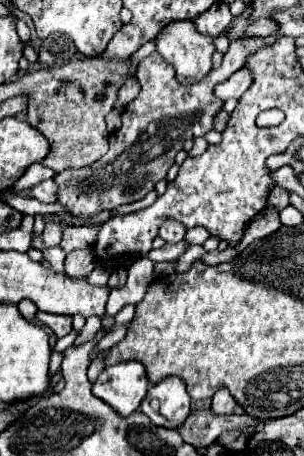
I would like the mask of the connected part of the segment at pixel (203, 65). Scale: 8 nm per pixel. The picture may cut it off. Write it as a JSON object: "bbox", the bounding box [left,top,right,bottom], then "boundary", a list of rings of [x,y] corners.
{"bbox":[156,20,214,84],"boundary":[[[192,20],[172,22],[156,36],[156,52],[176,68],[182,84],[200,82],[212,70],[214,44],[196,30]]]}

